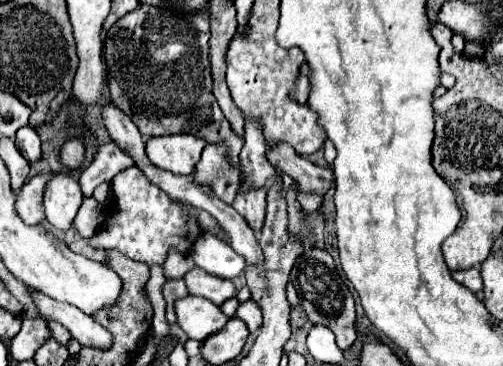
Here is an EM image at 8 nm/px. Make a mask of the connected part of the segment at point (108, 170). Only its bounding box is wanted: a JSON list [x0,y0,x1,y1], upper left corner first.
[80,141,132,197]

